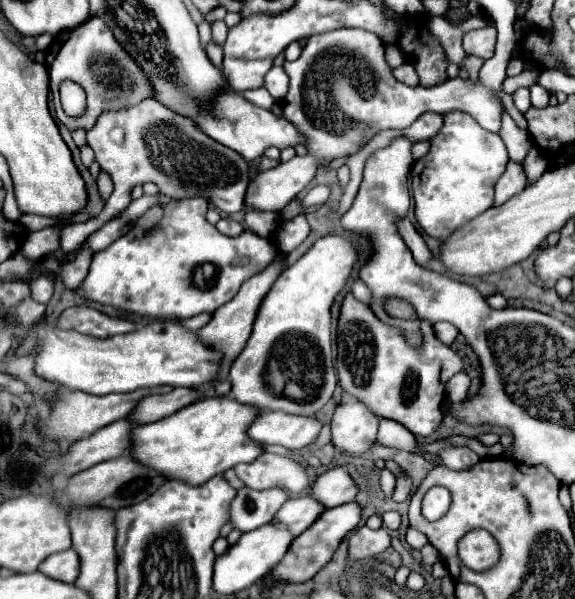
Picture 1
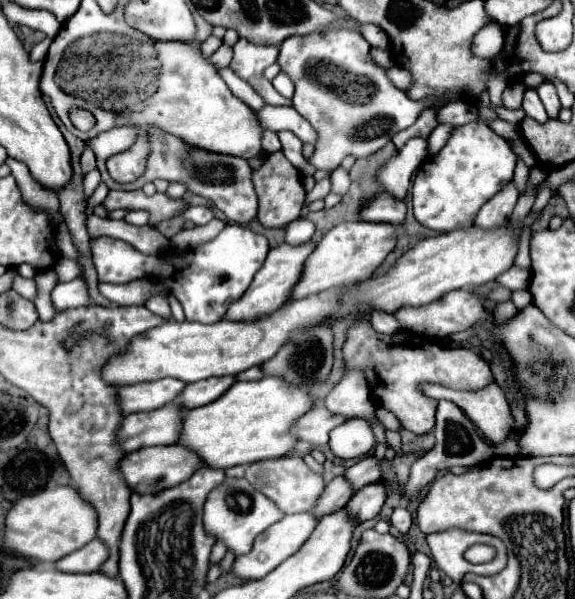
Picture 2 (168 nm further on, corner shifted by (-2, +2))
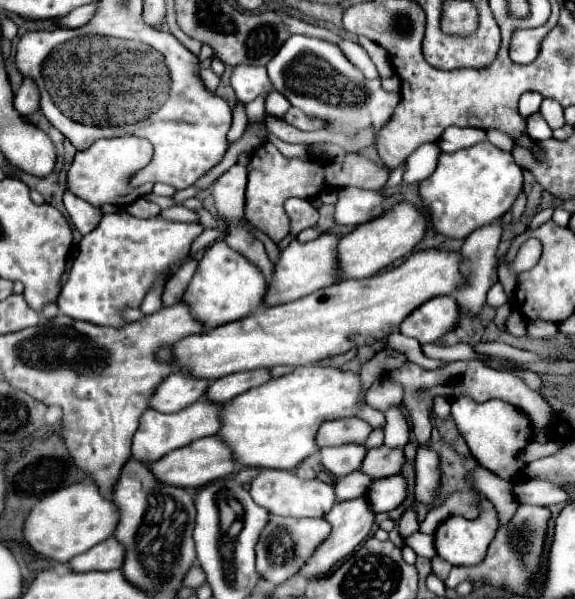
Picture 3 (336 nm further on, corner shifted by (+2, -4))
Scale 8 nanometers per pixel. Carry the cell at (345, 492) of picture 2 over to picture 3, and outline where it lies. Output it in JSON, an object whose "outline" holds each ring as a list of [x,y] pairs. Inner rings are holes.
{"outline":[[[351,472],[349,476],[343,476],[335,482],[335,498],[337,502],[345,502],[345,500],[353,500],[357,496],[363,496],[363,492],[367,492],[367,486],[373,480],[369,476],[365,476],[363,472]]]}

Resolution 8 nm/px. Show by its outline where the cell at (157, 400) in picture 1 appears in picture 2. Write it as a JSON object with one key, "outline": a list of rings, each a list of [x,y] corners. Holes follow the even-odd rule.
{"outline":[[[235,376],[199,380],[199,382],[187,384],[185,390],[179,394],[177,402],[187,410],[205,406],[205,404],[211,404],[213,400],[217,400],[221,394],[225,394],[233,384],[235,384]]]}

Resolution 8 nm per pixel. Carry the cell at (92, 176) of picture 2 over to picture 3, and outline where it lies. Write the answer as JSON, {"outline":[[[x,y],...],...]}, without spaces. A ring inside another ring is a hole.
{"outline":[[[127,212],[101,214],[99,226],[79,242],[81,252],[75,258],[69,280],[57,298],[59,310],[77,320],[119,328],[125,324],[121,320],[121,310],[125,306],[137,308],[157,274],[185,258],[193,238],[203,230],[203,224],[197,222],[165,222],[161,218],[139,220]]]}

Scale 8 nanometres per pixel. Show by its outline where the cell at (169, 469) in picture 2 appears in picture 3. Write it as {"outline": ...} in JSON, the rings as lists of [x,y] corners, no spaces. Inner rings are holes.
{"outline":[[[209,436],[209,438],[195,440],[193,444],[187,444],[185,448],[177,448],[165,454],[161,460],[149,462],[149,470],[155,476],[155,480],[159,480],[161,484],[179,486],[179,488],[201,488],[221,476],[231,474],[235,470],[235,462],[227,446],[217,436]]]}

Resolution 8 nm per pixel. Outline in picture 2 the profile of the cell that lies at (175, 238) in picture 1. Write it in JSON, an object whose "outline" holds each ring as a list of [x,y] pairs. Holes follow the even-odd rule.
{"outline":[[[229,224],[229,228],[225,228],[219,238],[201,244],[199,248],[189,250],[183,256],[165,256],[165,258],[145,256],[131,244],[105,236],[91,240],[91,252],[99,274],[99,282],[127,284],[137,278],[155,276],[183,304],[185,318],[189,322],[213,324],[225,316],[229,308],[227,304],[239,300],[245,294],[245,290],[253,282],[253,276],[265,262],[265,256],[269,252],[269,242],[265,236],[255,234],[249,228],[243,228],[239,224]]]}

